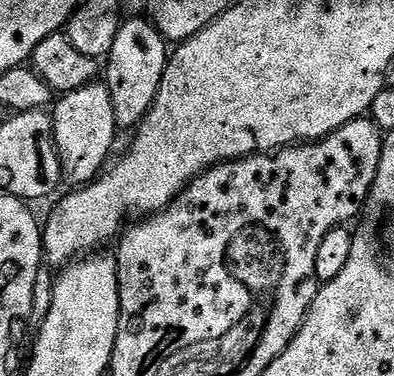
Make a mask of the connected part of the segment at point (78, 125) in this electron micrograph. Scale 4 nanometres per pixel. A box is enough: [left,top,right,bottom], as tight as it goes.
[53,84,117,187]

